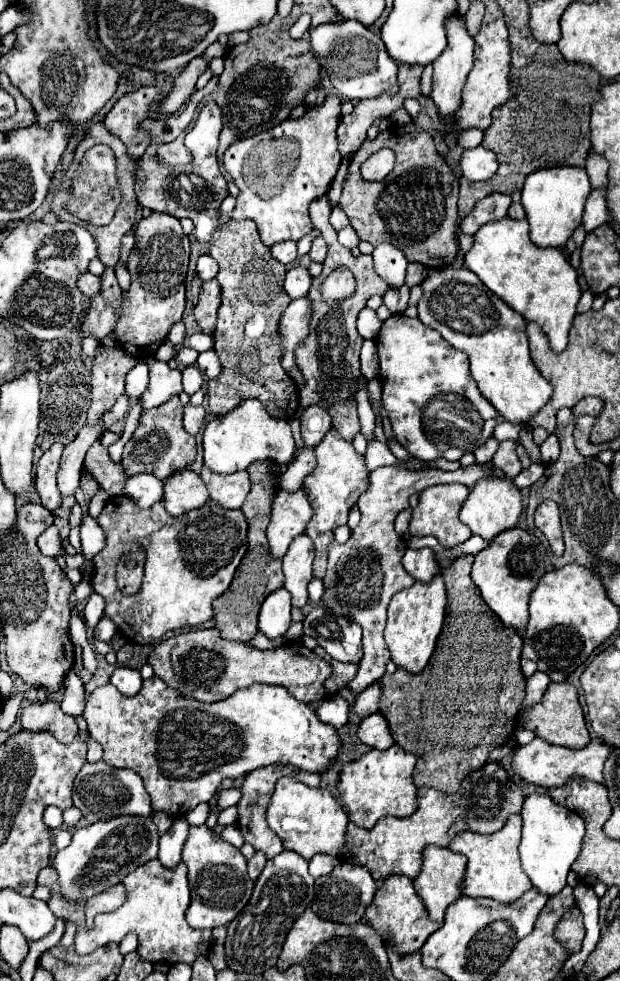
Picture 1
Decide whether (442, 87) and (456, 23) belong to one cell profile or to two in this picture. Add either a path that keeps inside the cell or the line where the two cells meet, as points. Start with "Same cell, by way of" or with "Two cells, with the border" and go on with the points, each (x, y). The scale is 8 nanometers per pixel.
Same cell, by way of (450, 78)

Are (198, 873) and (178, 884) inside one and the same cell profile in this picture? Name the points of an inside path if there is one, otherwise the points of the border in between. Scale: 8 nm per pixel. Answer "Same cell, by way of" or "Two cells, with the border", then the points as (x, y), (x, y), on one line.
Two cells, with the border (182, 861), (188, 868), (188, 879), (192, 892), (191, 905), (186, 915), (189, 926), (196, 929), (212, 929)

